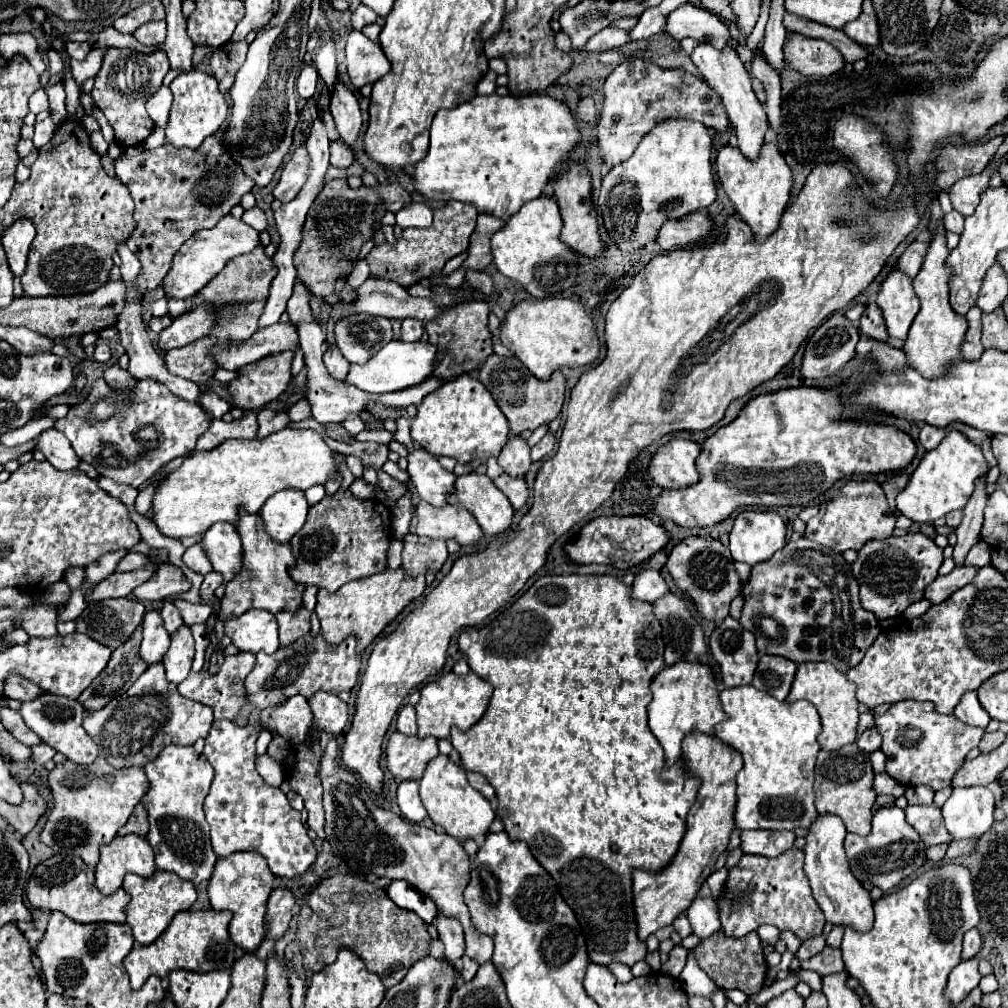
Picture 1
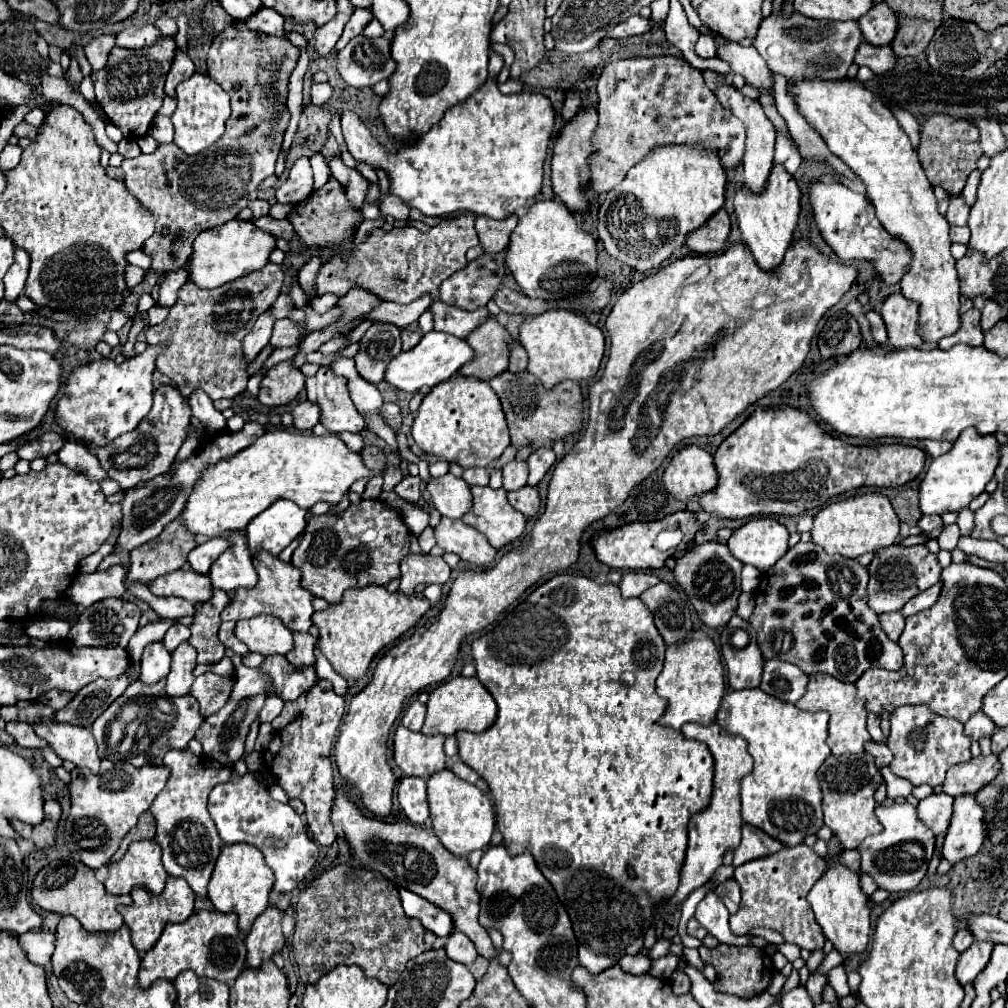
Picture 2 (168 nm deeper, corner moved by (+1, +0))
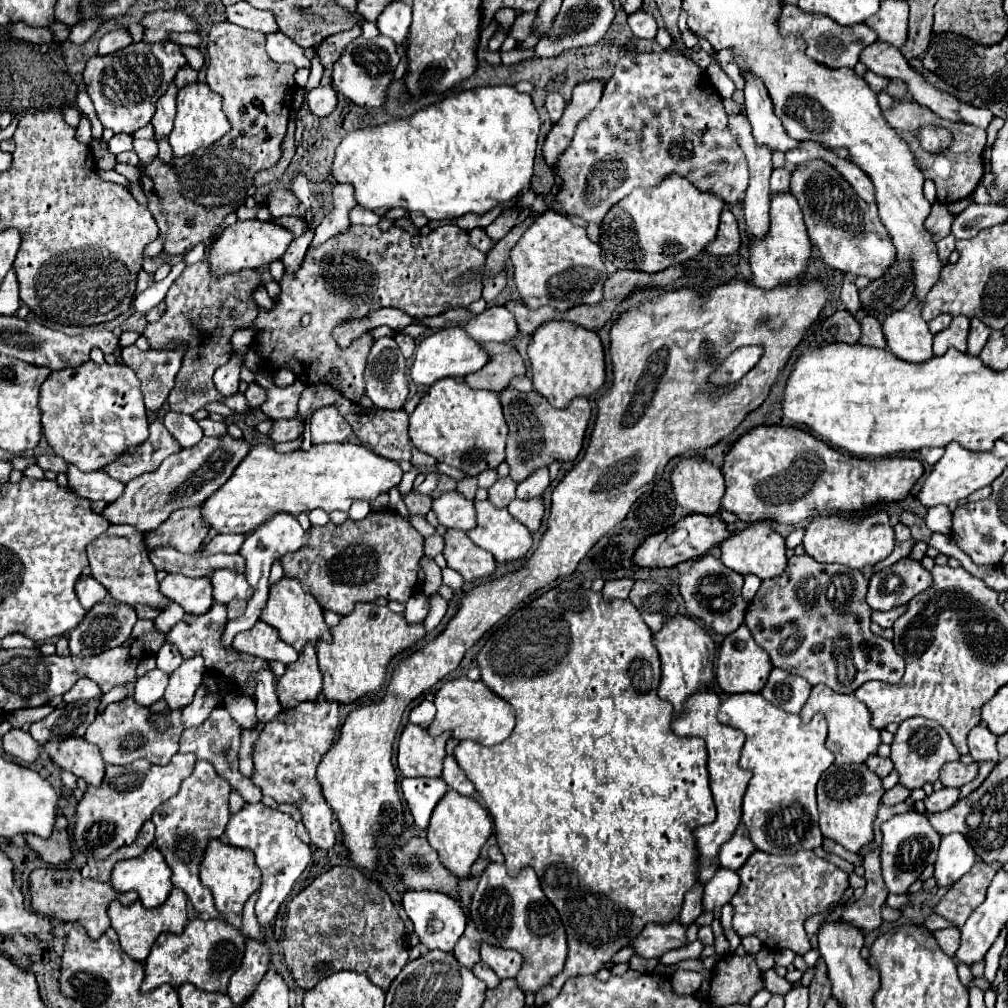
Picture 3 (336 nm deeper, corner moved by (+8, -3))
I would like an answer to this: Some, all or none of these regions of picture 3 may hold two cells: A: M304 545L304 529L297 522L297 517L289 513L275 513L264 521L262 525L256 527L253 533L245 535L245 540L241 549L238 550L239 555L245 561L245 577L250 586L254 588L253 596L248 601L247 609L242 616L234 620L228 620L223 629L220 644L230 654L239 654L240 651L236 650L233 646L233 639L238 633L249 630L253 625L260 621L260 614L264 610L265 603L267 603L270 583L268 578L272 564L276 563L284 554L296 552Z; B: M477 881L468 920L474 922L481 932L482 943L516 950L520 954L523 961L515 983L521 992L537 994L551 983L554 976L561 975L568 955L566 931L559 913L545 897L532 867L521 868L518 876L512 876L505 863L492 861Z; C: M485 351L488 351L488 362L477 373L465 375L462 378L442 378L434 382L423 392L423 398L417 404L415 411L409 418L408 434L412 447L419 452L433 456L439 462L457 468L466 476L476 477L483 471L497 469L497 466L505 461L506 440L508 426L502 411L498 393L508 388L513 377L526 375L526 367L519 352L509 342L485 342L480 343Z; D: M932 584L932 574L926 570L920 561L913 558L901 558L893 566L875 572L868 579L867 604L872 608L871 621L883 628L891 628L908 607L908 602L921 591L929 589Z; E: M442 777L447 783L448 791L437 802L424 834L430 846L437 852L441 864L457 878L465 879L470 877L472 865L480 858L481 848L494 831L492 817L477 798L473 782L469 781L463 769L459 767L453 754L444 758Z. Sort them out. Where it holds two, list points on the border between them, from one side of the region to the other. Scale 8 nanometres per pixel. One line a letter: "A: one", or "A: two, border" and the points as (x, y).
A: one
B: one
C: two, border (463, 379), (473, 388), (488, 389), (497, 393)
D: two, border (907, 604), (896, 605), (888, 610), (875, 609), (872, 611)
E: two, border (448, 789), (452, 788), (460, 793), (476, 796)

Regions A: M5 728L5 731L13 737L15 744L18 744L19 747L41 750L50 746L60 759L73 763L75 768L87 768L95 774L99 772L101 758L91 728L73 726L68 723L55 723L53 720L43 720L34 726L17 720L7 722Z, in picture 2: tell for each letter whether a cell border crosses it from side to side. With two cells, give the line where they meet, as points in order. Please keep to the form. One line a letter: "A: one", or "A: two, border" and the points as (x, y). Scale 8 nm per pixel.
A: two, border (34, 726), (33, 730), (48, 745)

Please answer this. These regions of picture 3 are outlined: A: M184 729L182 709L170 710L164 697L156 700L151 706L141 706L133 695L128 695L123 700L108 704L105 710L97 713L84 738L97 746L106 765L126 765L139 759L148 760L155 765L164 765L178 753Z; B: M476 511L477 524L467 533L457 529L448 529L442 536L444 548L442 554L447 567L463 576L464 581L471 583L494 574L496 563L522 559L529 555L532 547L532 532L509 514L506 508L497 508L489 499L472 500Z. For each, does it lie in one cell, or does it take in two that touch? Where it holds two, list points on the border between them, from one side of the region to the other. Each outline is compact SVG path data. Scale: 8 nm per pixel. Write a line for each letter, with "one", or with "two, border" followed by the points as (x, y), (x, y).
A: one
B: two, border (466, 533), (477, 546), (486, 549), (496, 562)

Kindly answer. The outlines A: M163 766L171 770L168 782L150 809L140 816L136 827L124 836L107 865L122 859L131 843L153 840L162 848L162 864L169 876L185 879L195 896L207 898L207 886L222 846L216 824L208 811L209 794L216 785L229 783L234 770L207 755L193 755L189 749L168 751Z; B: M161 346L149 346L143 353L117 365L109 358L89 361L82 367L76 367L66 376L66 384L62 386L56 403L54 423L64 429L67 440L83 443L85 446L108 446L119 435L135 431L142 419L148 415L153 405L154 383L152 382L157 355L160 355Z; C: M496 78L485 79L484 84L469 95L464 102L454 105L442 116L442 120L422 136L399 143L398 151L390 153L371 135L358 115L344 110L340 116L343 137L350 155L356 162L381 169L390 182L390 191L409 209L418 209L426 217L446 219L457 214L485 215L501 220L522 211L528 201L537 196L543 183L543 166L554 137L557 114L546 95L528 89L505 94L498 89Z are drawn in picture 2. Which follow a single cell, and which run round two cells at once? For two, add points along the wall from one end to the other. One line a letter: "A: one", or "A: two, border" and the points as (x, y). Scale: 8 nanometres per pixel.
A: two, border (149, 810), (155, 818), (156, 829), (153, 839)
B: one
C: one

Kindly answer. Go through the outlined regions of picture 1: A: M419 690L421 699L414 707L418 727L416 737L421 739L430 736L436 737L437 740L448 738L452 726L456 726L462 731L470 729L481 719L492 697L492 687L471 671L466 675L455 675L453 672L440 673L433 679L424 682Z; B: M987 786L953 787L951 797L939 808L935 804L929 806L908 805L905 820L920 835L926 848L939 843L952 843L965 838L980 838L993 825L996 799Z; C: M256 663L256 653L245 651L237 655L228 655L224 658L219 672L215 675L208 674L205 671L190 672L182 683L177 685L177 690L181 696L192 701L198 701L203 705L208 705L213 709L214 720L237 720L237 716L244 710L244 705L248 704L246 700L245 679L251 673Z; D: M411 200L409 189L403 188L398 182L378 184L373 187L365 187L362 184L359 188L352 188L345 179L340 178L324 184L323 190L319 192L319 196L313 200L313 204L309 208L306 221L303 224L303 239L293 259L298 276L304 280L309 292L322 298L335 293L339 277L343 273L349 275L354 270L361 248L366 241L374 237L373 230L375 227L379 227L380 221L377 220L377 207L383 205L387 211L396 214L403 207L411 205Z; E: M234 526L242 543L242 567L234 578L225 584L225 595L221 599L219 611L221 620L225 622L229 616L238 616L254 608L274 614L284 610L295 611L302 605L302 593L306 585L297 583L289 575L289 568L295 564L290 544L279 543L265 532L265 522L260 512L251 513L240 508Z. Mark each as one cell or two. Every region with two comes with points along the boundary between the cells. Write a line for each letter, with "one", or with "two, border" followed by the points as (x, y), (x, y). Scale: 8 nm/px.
A: one
B: two, border (940, 808), (944, 826), (953, 840)
C: one
D: one
E: one

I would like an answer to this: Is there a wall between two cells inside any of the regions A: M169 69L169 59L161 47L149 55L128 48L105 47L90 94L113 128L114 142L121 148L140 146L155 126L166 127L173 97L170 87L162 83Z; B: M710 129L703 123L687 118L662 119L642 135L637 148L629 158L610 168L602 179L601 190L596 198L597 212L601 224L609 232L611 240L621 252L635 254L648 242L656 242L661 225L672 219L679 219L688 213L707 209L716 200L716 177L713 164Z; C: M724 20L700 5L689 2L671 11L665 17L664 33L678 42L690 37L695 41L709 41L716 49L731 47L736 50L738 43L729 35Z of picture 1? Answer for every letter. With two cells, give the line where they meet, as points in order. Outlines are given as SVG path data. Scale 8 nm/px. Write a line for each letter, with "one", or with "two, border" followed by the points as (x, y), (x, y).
A: two, border (162, 84), (145, 100), (146, 112), (156, 125)
B: one
C: one

